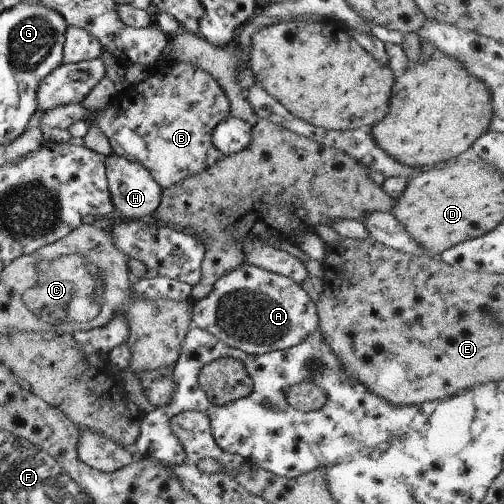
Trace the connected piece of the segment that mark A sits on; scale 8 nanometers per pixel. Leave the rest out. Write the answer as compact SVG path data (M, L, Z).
M244 263L221 276L207 296L191 302L190 325L250 356L283 351L306 340L317 328L316 304L291 278Z

